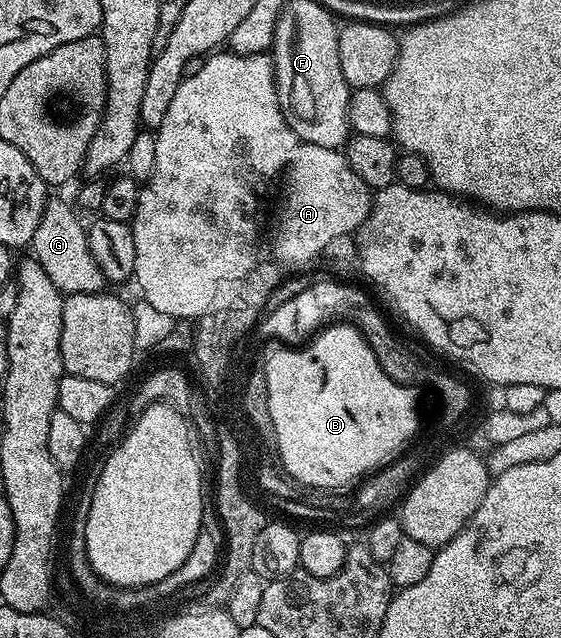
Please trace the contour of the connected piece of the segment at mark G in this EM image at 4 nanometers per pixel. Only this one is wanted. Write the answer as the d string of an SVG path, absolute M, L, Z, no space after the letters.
M47 198L40 225L36 225L36 233L29 245L32 258L41 265L44 273L48 273L48 277L52 277L52 285L66 295L103 290L107 282L104 273L100 273L100 265L96 265L96 257L92 257L92 249L88 249L87 224L82 224L83 216L71 207L62 199Z

